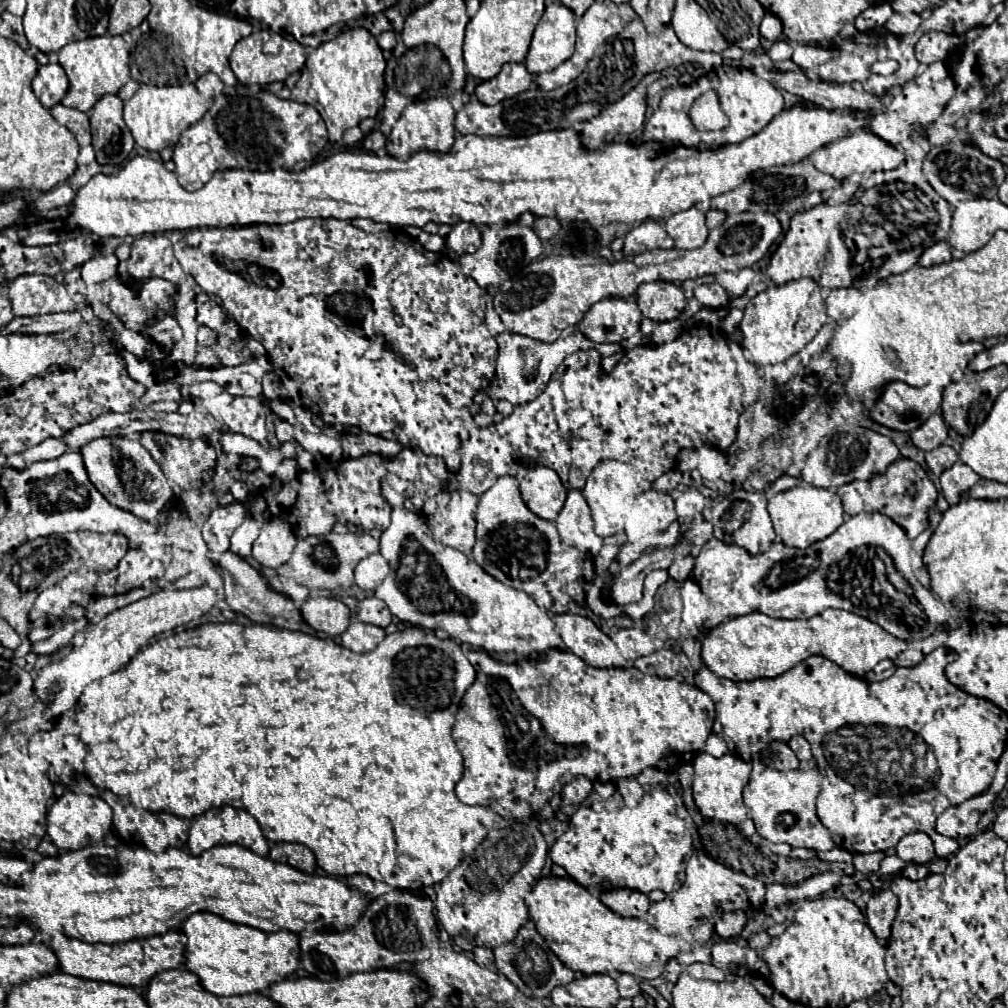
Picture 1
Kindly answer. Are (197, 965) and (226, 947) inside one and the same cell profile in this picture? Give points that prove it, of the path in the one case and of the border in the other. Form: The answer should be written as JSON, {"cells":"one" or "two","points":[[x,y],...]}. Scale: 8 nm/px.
{"cells":"one","points":[[197,964],[222,958]]}

